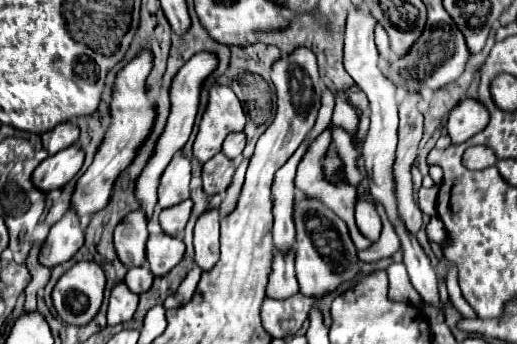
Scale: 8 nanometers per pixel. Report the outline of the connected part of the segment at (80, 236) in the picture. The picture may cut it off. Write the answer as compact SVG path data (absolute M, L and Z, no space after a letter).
M69 209L63 215L63 219L51 227L47 241L41 247L39 263L53 269L55 265L69 261L83 245L83 241L85 241L85 233L79 225L79 217L75 215L73 209Z

